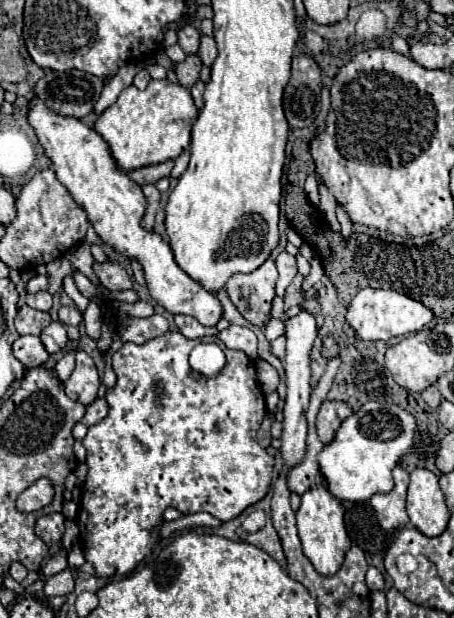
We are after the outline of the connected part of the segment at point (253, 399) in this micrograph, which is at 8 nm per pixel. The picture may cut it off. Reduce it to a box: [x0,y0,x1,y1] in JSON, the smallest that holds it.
[77,330,273,578]

